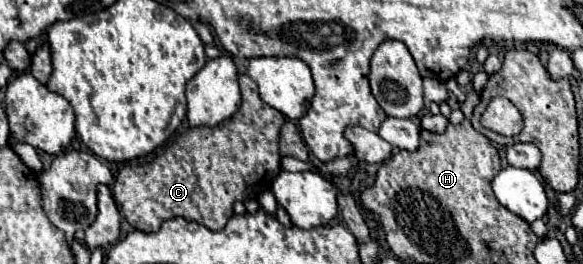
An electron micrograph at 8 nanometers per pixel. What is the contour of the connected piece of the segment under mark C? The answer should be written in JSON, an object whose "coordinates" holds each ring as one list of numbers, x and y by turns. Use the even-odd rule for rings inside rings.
{"coordinates":[[241,75,241,77,239,77,239,87,241,87,241,105,239,105,237,113,235,113,231,119,227,119,227,121,223,121,223,123,217,125,217,131,213,131,213,127,193,127,193,129,181,133,181,135,179,135,161,155,157,155,151,163,139,165,139,167,123,167,123,169,117,173,115,183,113,183,113,197,115,197,115,203,117,203,119,211,123,213,123,217,127,219,127,223,129,223,133,229,143,231,143,233,153,233,153,231,157,231,157,229,161,227,163,221,173,219,173,217,183,217,185,221,195,221,195,223,199,223,199,225,205,225,205,227,211,229,211,231,221,231,221,229,227,225,227,221,233,217,233,203,235,203,235,201,247,201,247,199,255,197,255,195,257,195,257,185,259,185,259,183,265,183,267,173,271,171,269,167,273,167,273,173,275,173,275,177,277,177,277,173,281,171,279,131,281,131,281,125,283,125,285,117,283,117,277,109,273,109,273,107,269,107,267,103,261,101,261,97,259,97,259,93,257,93,257,85,251,81,249,75]]}

